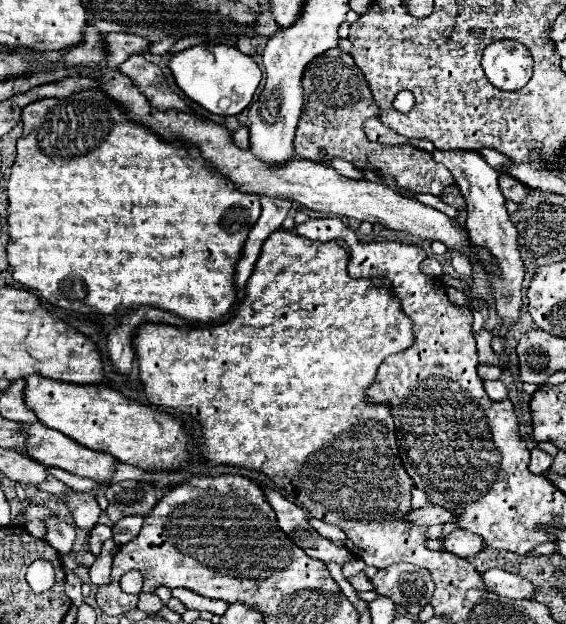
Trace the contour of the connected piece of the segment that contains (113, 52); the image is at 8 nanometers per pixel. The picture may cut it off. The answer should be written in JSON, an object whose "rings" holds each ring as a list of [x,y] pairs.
{"rings":[[[110,32],[106,46],[108,46],[108,66],[118,70],[118,66],[132,54],[146,54],[150,48],[150,40],[136,34],[124,34],[124,32]]]}

